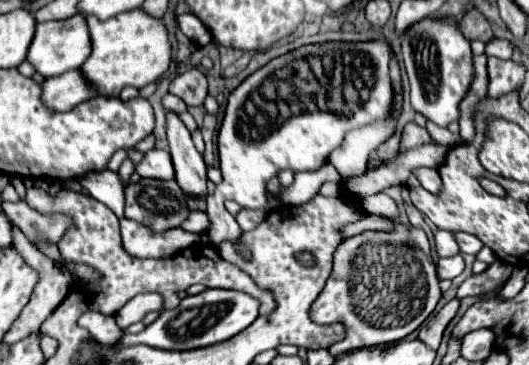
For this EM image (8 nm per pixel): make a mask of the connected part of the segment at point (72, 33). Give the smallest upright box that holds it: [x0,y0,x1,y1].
[27,16,91,78]

